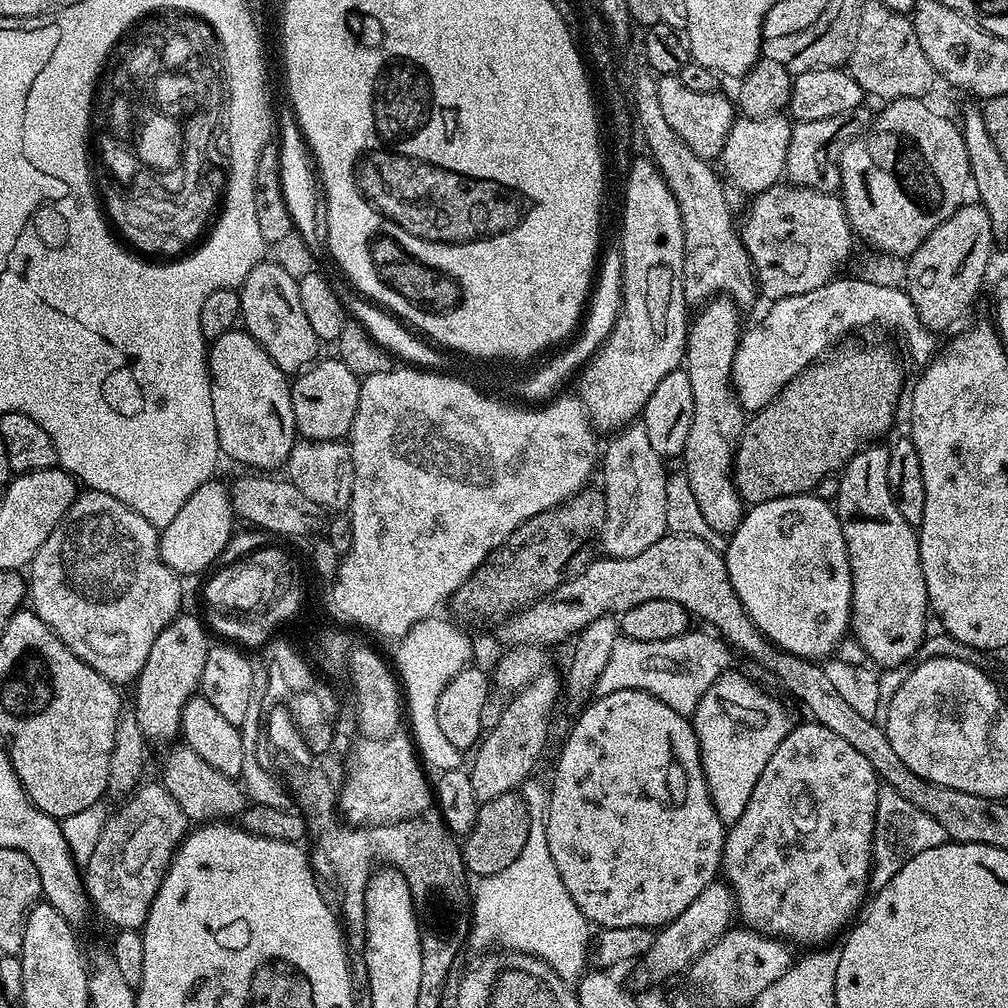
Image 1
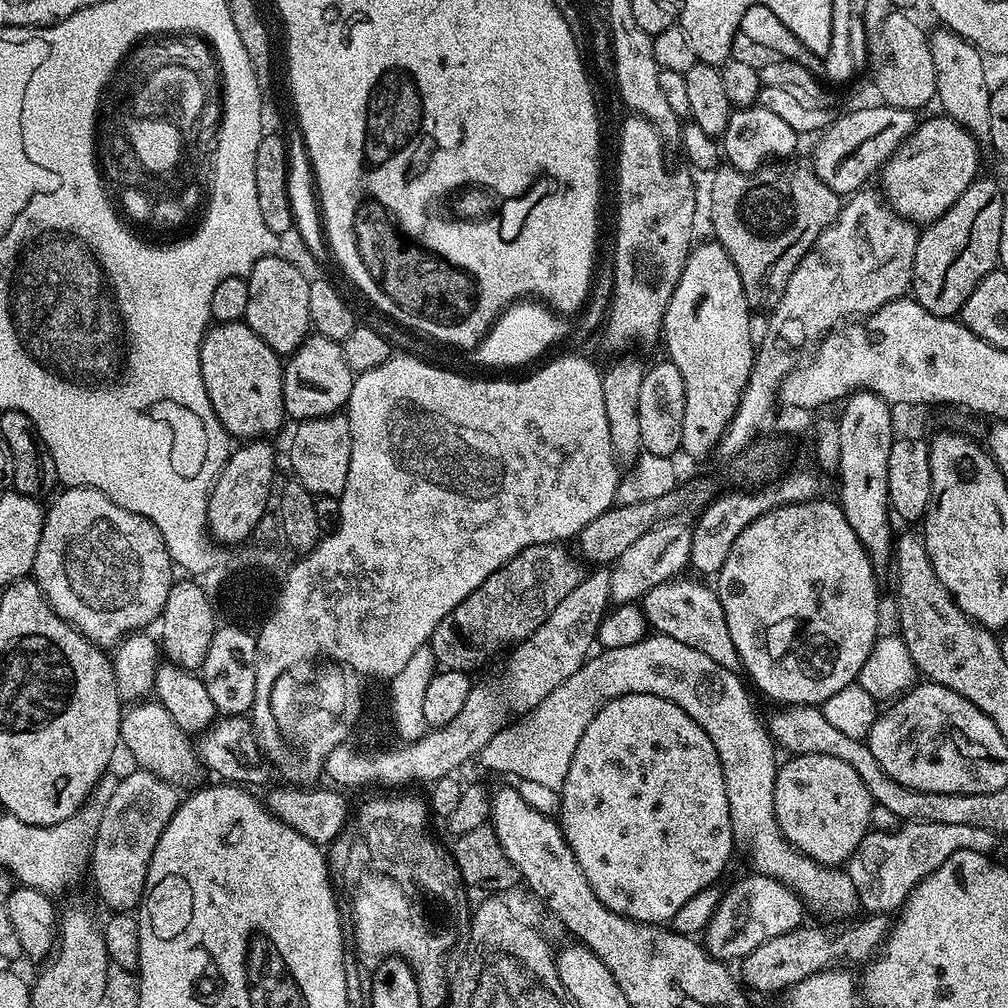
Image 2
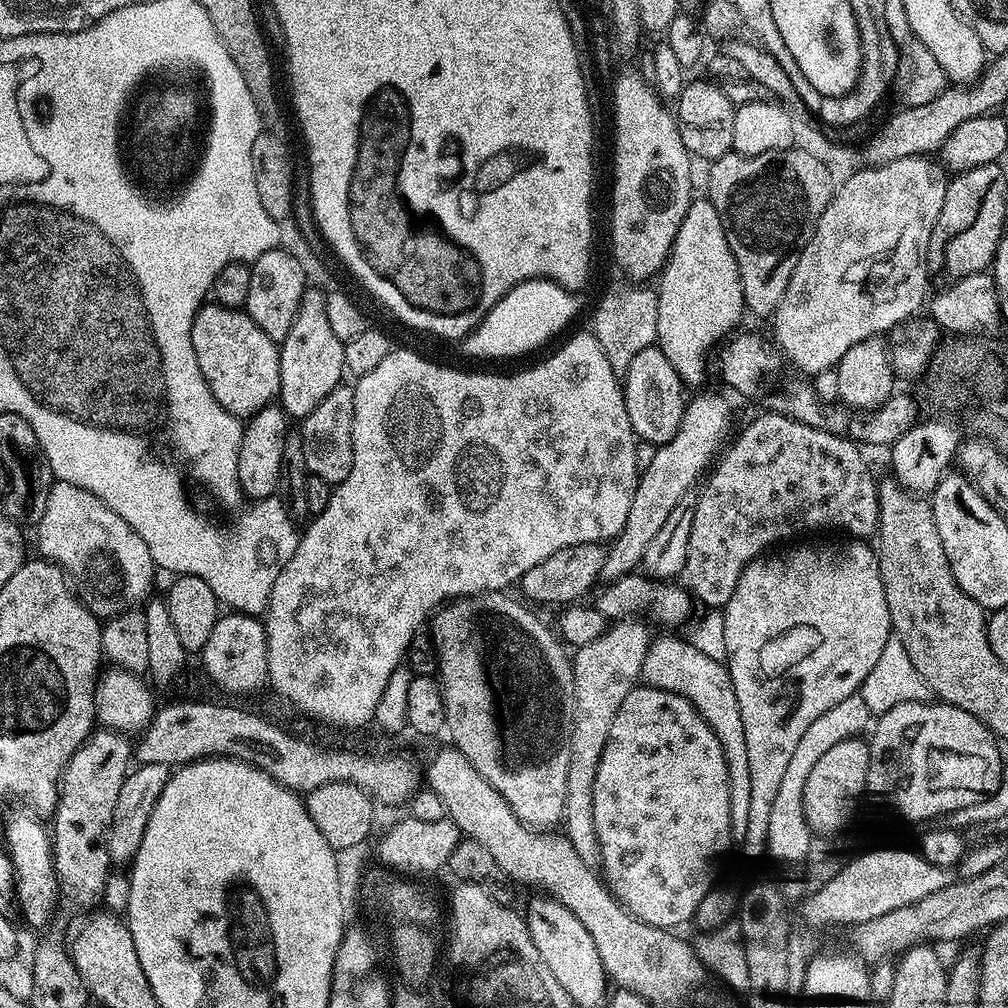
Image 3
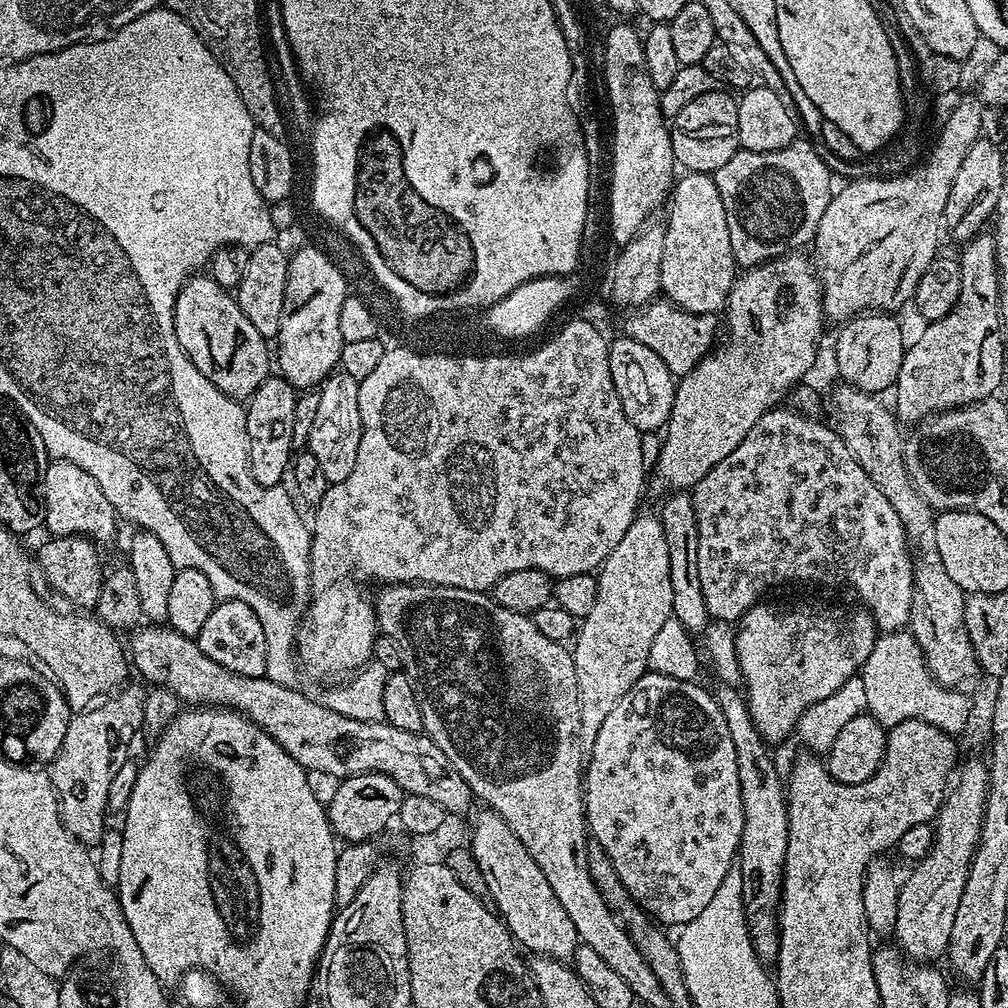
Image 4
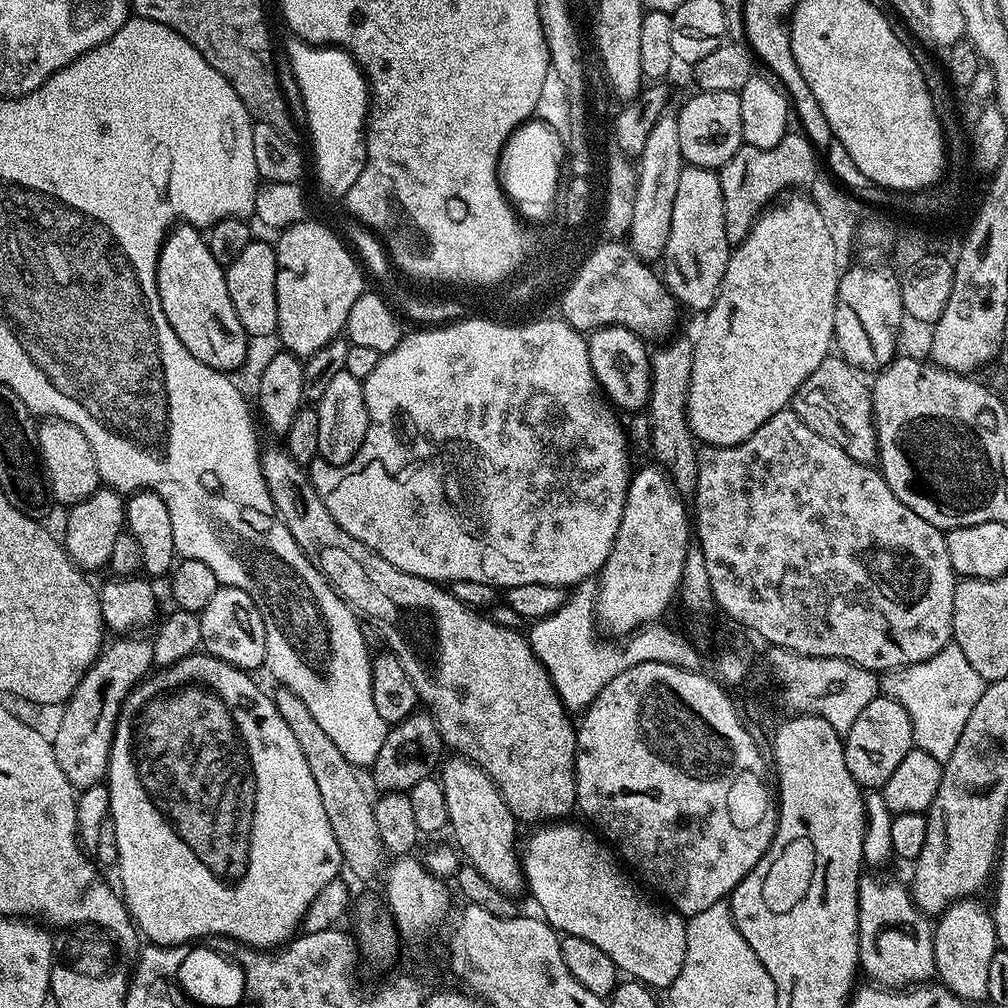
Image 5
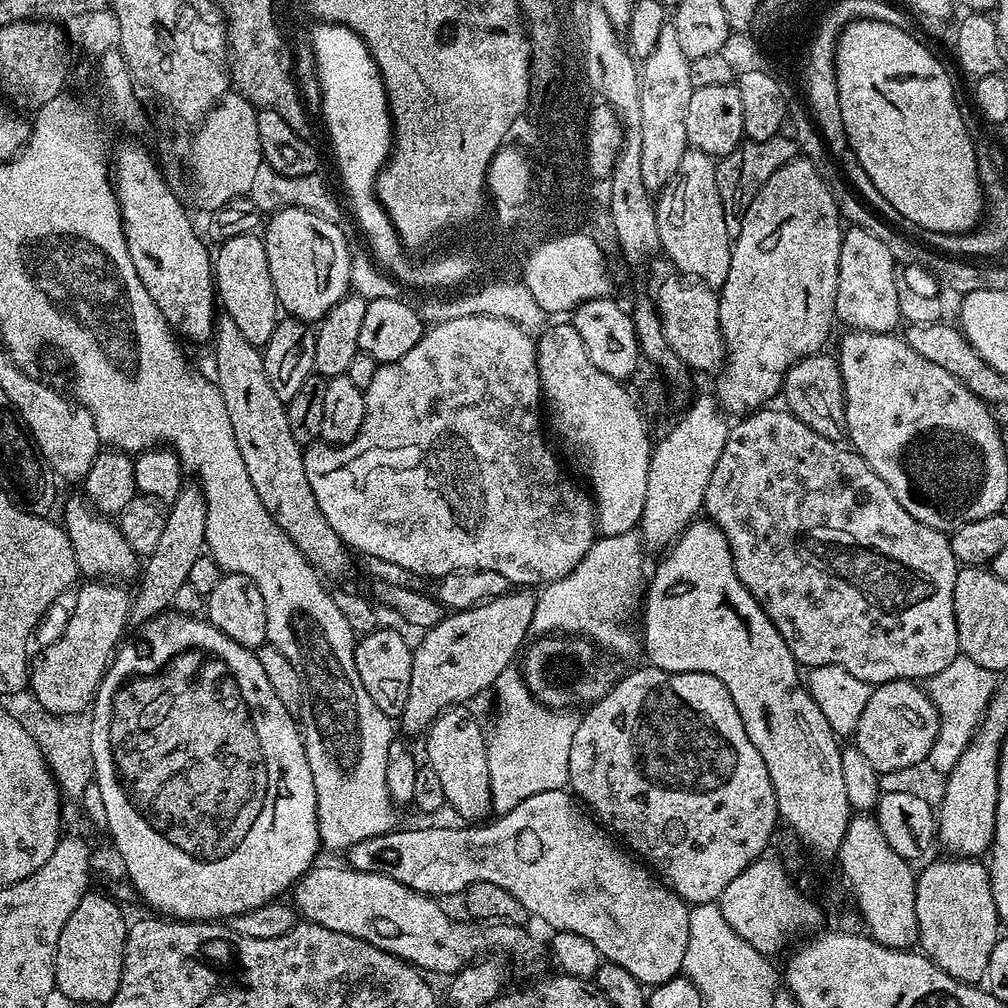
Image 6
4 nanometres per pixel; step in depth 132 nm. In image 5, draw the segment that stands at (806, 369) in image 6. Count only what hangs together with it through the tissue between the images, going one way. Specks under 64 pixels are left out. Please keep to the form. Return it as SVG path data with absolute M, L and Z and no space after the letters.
M829 354L826 359L798 386L790 405L814 434L834 442L854 462L871 465L877 459L876 427L872 421L872 396L867 379L854 367L847 364L839 354Z

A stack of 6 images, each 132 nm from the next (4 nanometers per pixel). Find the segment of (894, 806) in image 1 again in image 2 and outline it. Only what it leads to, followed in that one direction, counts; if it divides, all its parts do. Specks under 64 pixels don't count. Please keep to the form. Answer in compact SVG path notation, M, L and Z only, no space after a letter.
M931 824L923 825L924 832L876 832L869 830L864 835L858 849L858 861L860 860L860 876L858 875L858 904L868 914L895 913L903 905L909 892L920 883L923 876L929 876L933 868L941 864L950 854L965 849L975 852L988 852L994 842L964 842L966 838L980 838L978 828L974 826L962 826L961 824Z

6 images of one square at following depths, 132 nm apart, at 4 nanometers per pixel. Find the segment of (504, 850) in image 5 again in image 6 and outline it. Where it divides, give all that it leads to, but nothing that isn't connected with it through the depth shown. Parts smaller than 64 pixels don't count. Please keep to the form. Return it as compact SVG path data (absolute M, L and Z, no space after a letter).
M453 706L447 708L445 712L441 713L440 716L437 716L436 720L432 725L428 727L426 733L426 739L428 739L428 760L426 760L427 767L438 770L438 779L442 781L442 790L446 794L444 799L445 805L450 809L453 808L458 815L461 816L461 821L464 822L484 822L489 819L490 813L492 812L492 795L490 794L490 770L488 769L488 743L486 741L486 732L485 729L480 729L480 724L467 712L467 707L464 706Z

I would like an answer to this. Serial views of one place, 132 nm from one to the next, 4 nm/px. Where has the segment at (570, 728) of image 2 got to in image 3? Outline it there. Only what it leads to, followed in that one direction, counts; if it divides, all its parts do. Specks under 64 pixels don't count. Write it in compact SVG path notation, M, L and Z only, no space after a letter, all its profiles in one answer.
M664 636L649 643L647 654L643 659L641 679L654 688L666 689L687 698L699 710L707 724L714 730L715 737L722 746L728 763L728 789L734 797L736 794L750 794L750 766L746 762L746 734L743 733L742 716L738 709L738 698L735 697L733 680L727 667L719 660L710 658L704 652L690 646L687 640L678 637Z

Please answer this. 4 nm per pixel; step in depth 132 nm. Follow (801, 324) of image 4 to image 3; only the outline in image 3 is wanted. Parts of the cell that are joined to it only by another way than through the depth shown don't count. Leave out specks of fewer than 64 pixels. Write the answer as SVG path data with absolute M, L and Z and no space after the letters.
M700 392L693 400L691 397L685 403L678 434L674 434L670 442L659 445L653 451L656 453L649 458L648 464L646 460L643 465L640 480L634 490L634 499L630 502L630 510L626 514L626 526L622 526L620 533L613 536L607 545L599 574L601 581L611 582L619 576L635 573L641 567L646 546L654 542L654 534L658 534L662 522L666 522L670 510L678 504L682 494L693 489L692 483L700 474L702 476L705 473L710 461L721 451L725 443L724 435L731 424L732 408L716 392Z

